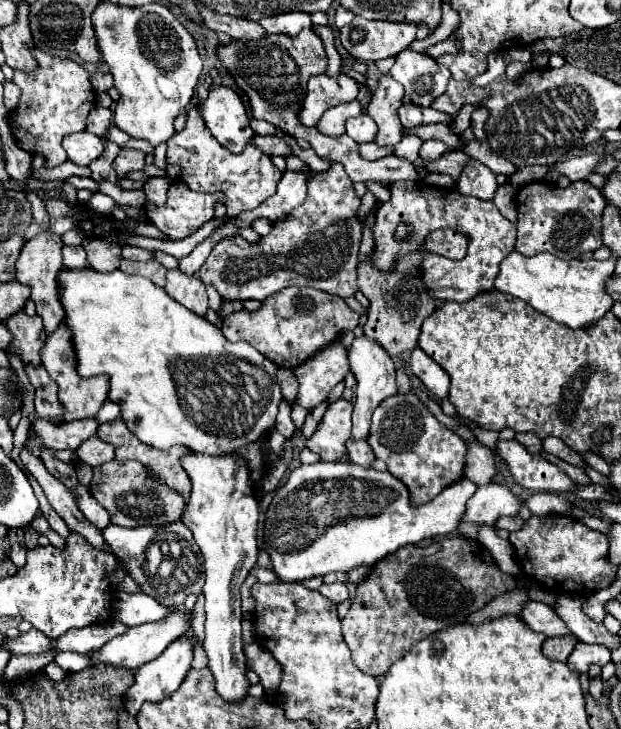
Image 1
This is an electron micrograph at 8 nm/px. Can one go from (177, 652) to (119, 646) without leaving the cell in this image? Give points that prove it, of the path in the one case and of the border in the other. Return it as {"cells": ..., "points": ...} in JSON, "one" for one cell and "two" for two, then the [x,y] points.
{"cells":"two","points":[[135,672],[145,664],[154,661],[176,639],[183,638],[183,636],[192,633]]}

